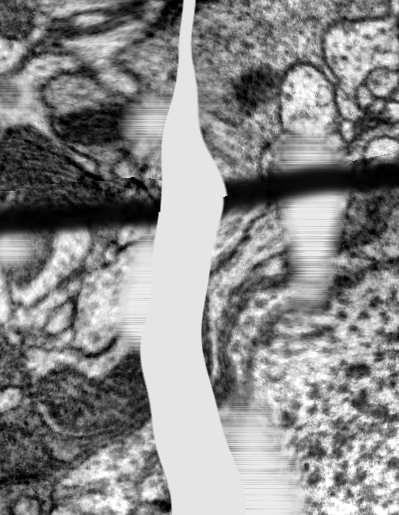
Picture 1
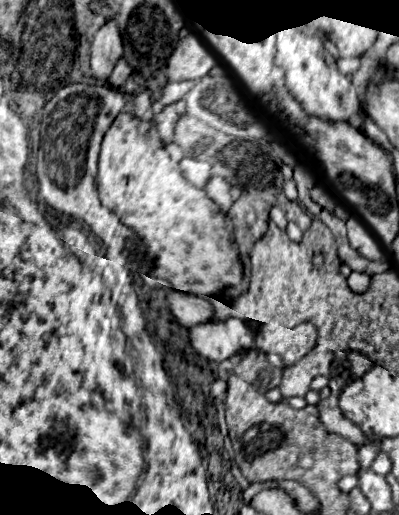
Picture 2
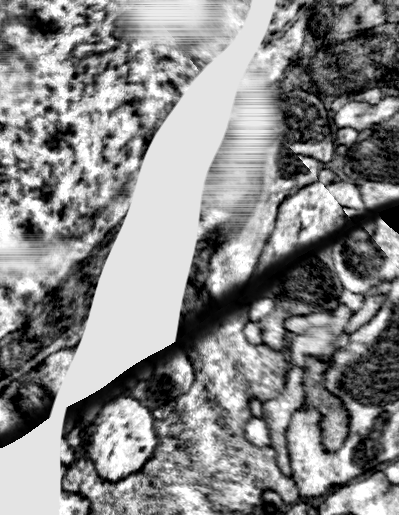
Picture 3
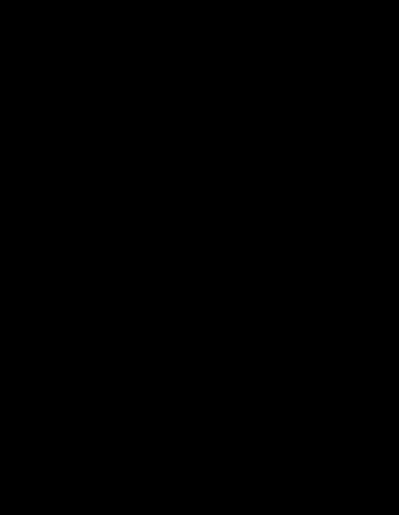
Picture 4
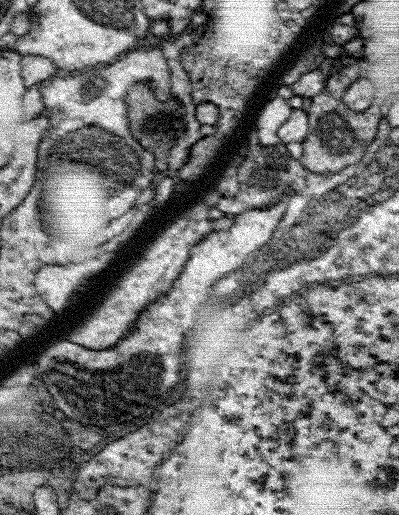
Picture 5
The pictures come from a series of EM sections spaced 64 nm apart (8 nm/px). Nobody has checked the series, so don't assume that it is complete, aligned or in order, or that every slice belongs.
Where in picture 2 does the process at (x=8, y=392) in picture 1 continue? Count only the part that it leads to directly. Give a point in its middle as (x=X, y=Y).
(x=121, y=71)

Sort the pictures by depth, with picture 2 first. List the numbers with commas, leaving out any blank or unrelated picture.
2, 3, 5, 1

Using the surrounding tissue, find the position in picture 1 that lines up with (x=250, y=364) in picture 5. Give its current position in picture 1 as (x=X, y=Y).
(x=295, y=356)

